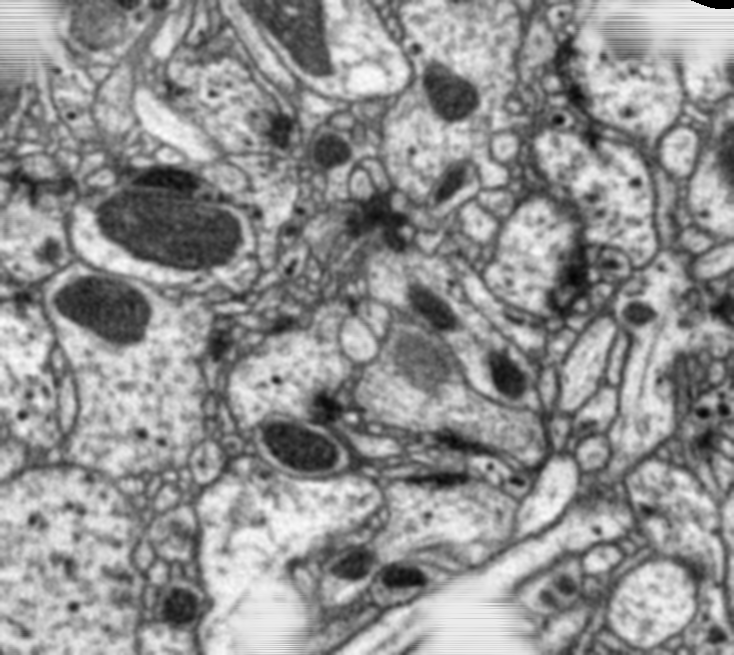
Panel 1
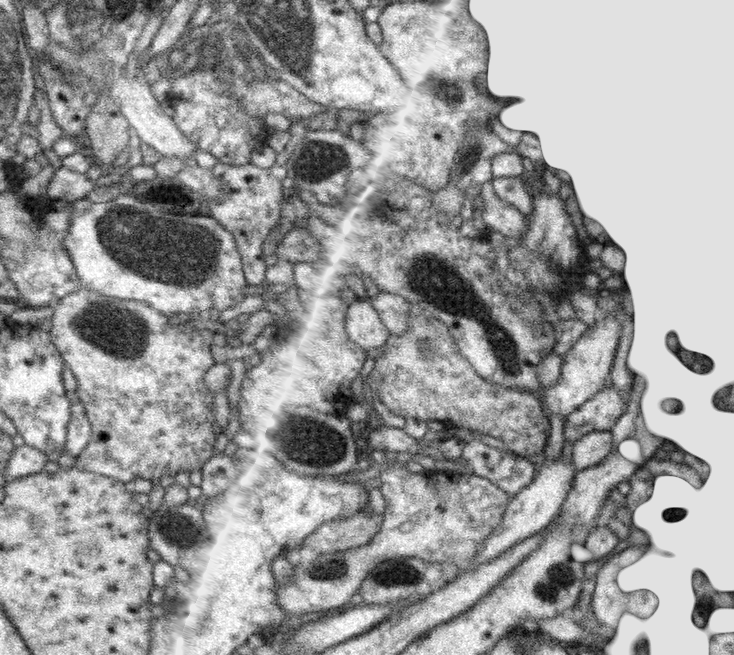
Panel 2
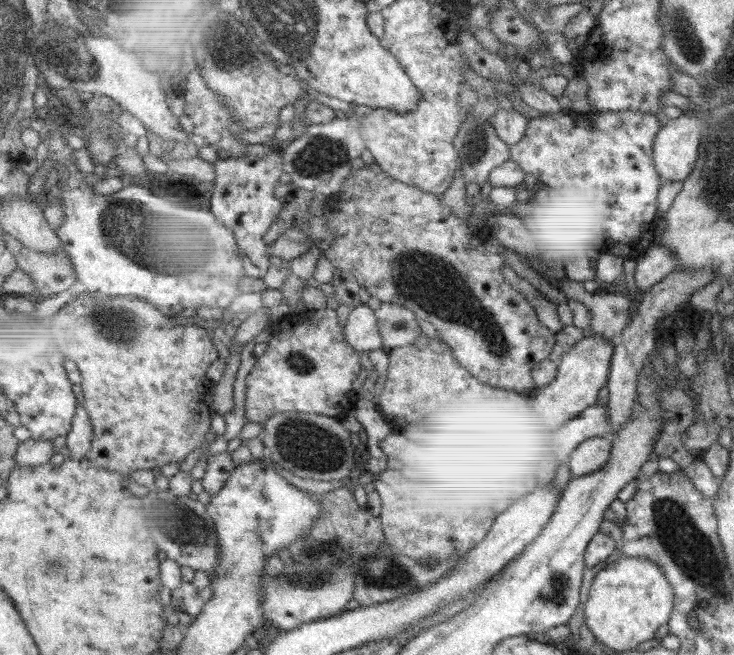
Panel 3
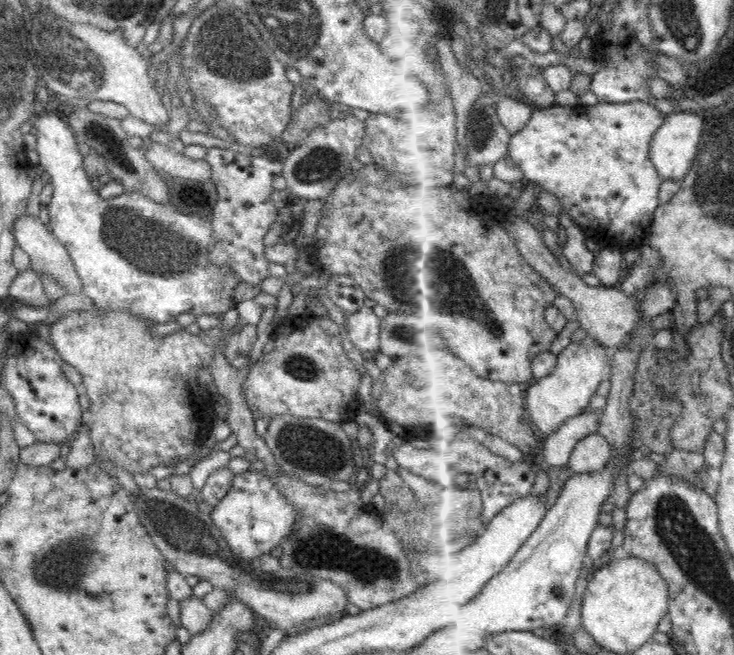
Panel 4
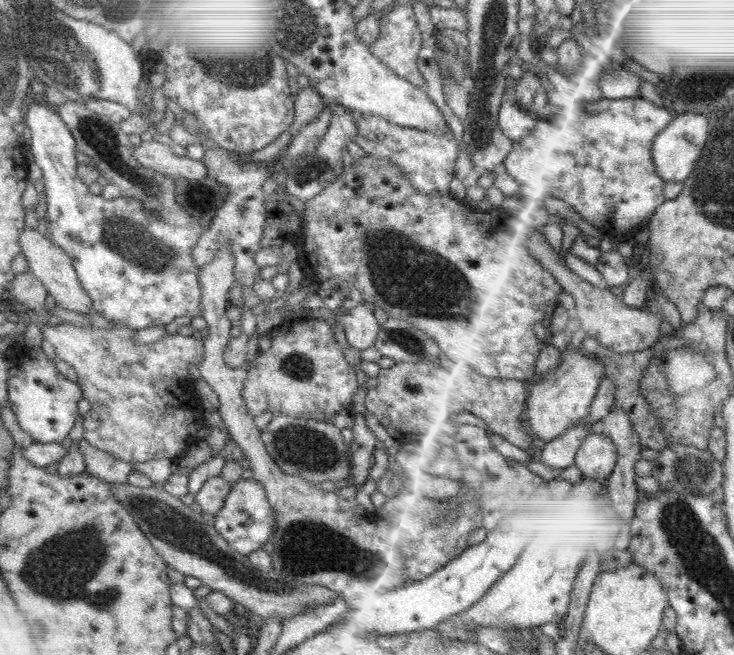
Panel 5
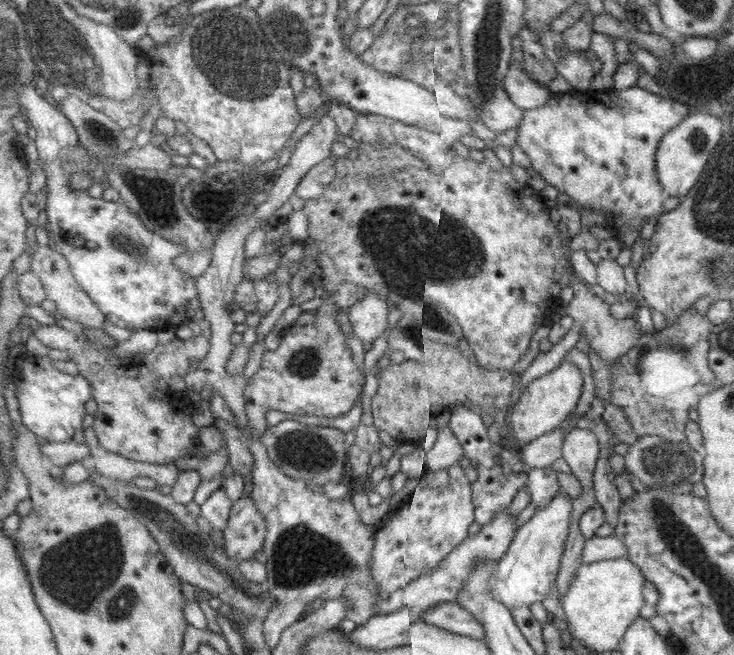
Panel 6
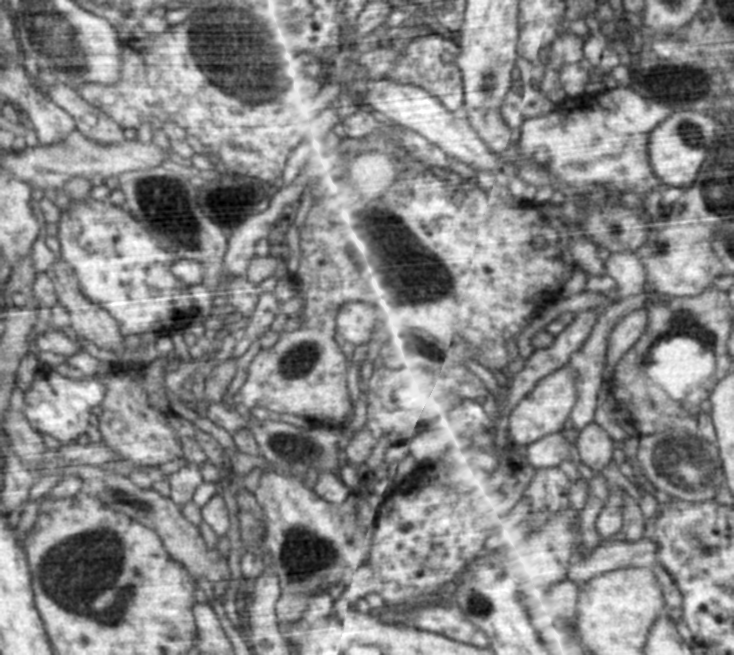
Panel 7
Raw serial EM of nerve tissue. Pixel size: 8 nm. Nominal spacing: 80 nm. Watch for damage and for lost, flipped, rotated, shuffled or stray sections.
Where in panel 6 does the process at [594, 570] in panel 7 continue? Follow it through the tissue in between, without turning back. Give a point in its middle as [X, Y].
[597, 548]

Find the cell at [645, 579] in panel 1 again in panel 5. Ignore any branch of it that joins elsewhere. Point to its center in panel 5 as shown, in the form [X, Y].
[624, 611]

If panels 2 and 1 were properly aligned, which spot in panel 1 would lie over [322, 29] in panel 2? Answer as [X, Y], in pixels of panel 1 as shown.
[337, 22]

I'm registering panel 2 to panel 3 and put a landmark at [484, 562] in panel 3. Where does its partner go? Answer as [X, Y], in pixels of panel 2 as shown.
[487, 556]

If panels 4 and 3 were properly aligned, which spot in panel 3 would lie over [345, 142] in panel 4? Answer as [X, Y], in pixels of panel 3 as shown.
[344, 137]

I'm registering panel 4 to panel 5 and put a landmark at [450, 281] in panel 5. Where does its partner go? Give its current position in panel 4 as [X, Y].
[452, 269]

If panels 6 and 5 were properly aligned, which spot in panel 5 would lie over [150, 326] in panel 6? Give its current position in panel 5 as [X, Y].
[150, 324]

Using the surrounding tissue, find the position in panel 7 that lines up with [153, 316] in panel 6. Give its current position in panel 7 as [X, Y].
[158, 320]

